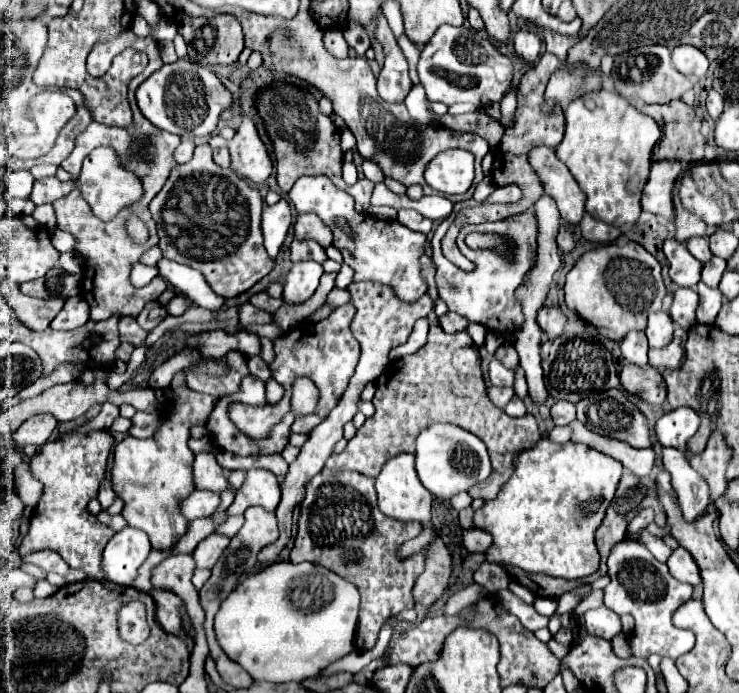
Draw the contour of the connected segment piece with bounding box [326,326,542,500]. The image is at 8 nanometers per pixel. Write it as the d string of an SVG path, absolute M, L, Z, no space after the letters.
M430 326L428 342L418 352L400 360L392 360L374 384L376 394L372 402L376 412L366 418L356 436L340 454L332 454L326 460L326 468L356 470L376 478L376 474L386 464L386 458L416 450L416 438L424 426L448 422L476 434L488 446L492 474L486 482L472 486L468 494L472 498L492 500L514 472L514 458L518 458L522 450L536 446L542 438L532 414L526 414L524 418L512 418L490 402L488 388L482 378L478 346L466 330L446 334L440 326Z

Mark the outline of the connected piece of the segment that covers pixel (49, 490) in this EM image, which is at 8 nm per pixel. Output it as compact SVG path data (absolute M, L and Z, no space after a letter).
M96 430L88 436L70 434L60 442L46 442L40 452L32 456L32 474L44 484L44 490L32 512L30 530L18 548L20 556L50 548L64 556L72 568L82 568L90 578L102 580L104 574L100 570L100 560L108 540L115 532L100 524L98 518L88 512L88 502L98 496L114 444L116 440L108 430Z

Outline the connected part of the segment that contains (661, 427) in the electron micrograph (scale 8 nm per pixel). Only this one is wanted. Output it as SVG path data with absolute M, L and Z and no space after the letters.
M676 408L664 414L656 422L654 434L662 446L670 446L680 452L686 452L686 440L694 436L698 426L700 426L700 416L696 414L696 410Z

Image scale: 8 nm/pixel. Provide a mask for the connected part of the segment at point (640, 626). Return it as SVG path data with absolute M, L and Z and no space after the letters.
M624 540L614 546L608 558L608 574L612 582L604 588L604 604L618 612L628 612L636 620L634 634L630 638L634 656L668 656L676 660L694 646L694 634L690 630L680 630L672 624L672 614L684 602L692 598L692 586L686 586L670 576L668 566L658 562L638 540Z

